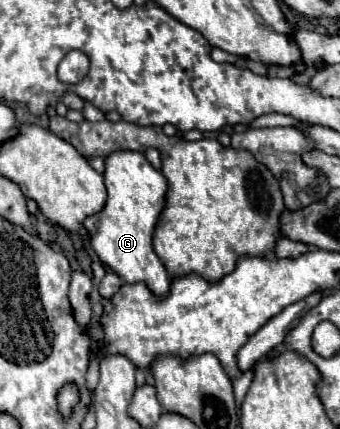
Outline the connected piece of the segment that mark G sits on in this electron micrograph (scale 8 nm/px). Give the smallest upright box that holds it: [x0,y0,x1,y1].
[83,151,169,295]

